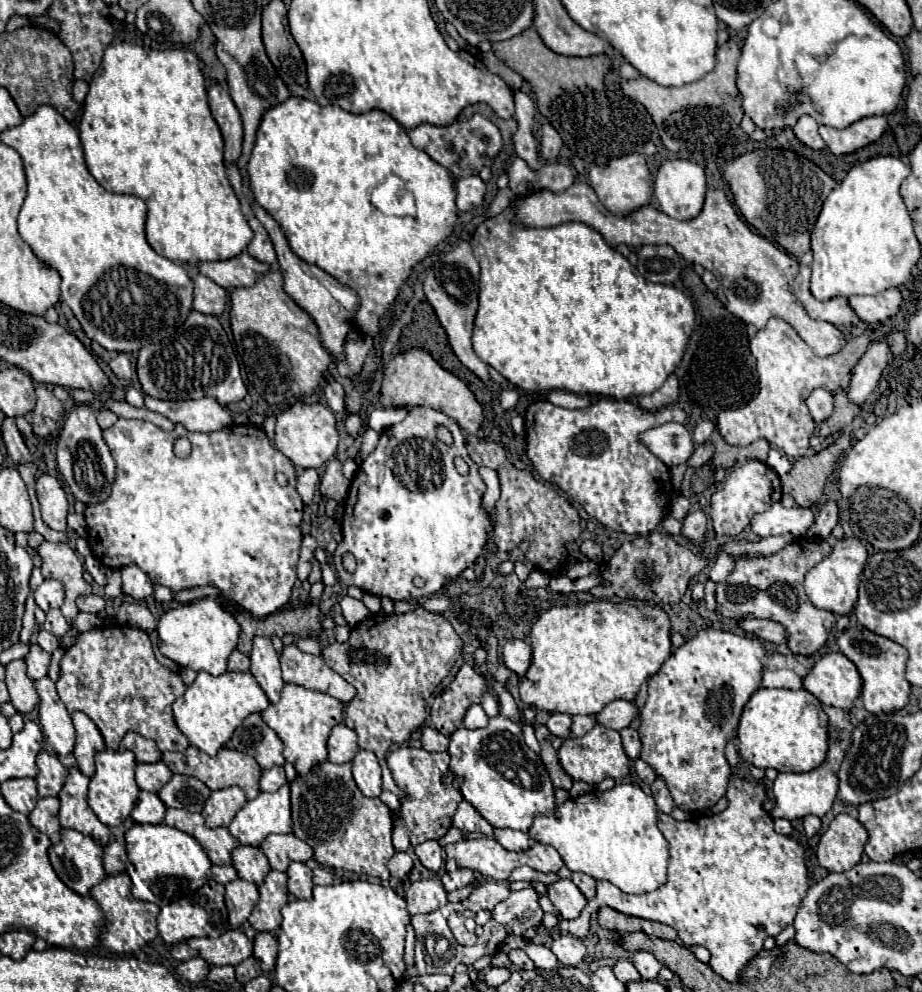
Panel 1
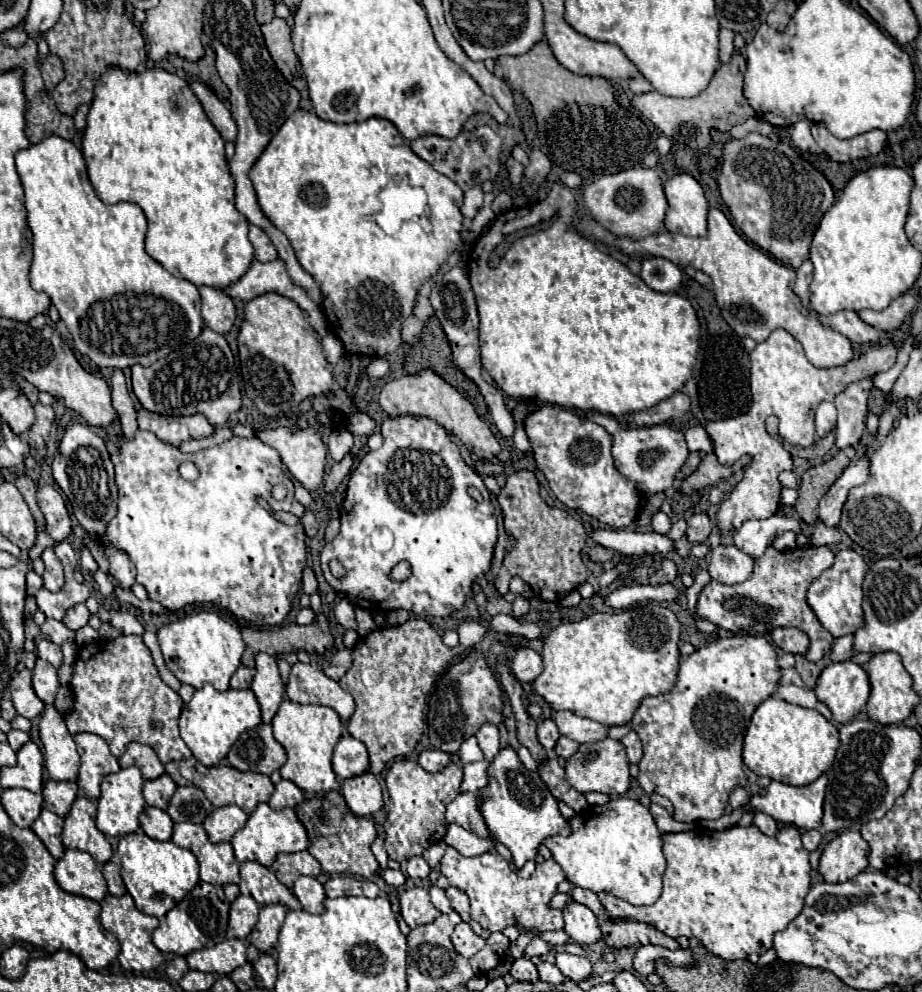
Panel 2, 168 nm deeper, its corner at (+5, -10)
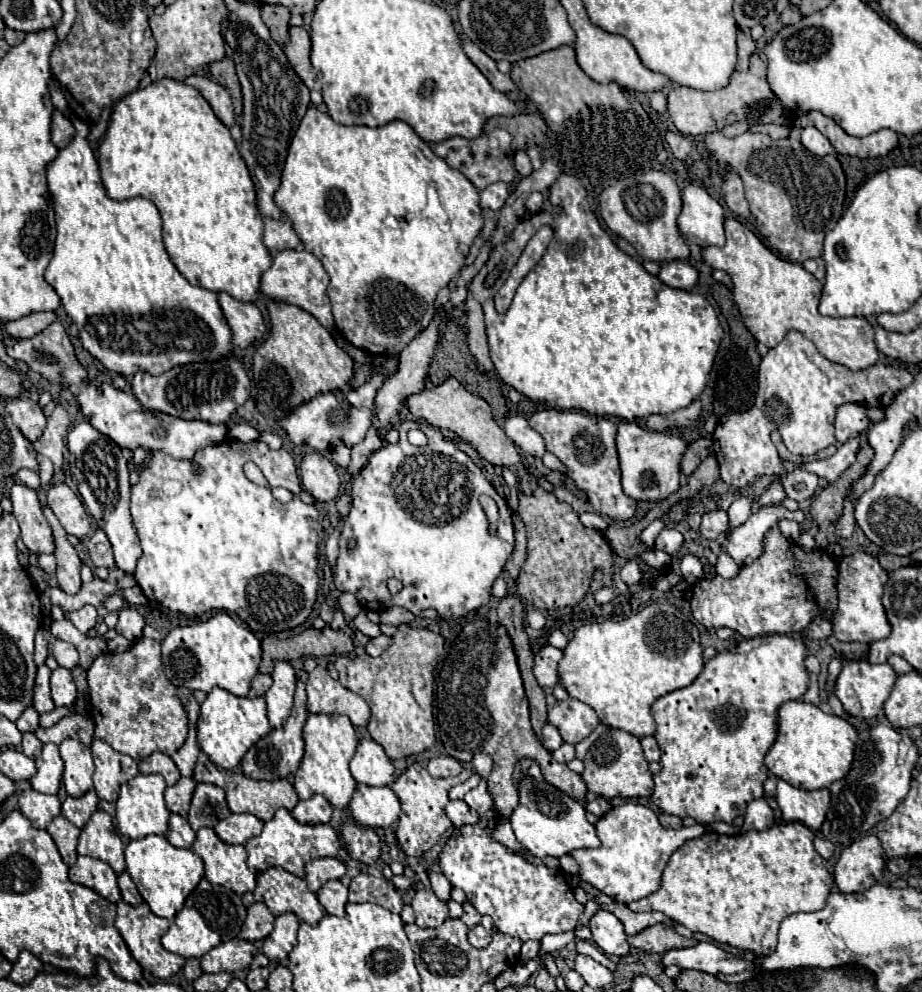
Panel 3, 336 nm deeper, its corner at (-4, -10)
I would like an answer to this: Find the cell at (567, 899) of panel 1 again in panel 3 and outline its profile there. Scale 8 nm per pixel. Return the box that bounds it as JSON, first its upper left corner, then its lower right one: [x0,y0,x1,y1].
[589,910,629,956]

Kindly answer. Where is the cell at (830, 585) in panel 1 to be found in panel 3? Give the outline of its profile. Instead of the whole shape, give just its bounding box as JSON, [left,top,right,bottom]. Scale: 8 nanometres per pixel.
[833,552,891,642]

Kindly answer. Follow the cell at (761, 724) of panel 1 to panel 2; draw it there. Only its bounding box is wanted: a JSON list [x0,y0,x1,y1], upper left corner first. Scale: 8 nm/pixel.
[744,698,838,786]

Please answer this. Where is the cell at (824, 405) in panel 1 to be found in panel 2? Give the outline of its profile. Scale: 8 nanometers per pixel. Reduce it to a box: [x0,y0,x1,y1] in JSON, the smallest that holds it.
[816,402,836,438]

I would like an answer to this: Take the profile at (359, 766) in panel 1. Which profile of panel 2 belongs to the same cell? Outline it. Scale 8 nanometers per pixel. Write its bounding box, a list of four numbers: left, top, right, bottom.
[342,772,384,816]

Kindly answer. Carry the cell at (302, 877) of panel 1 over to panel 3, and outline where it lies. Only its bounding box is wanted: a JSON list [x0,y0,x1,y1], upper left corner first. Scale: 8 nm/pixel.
[317,880,347,916]

